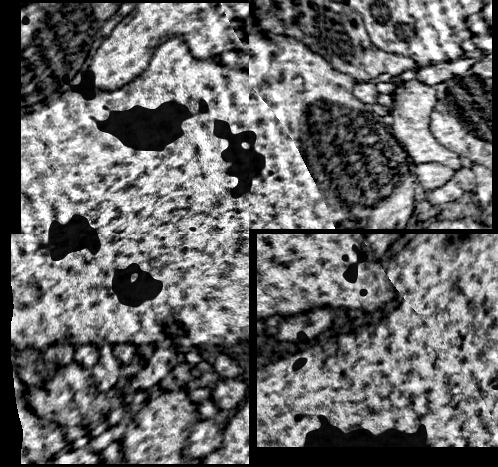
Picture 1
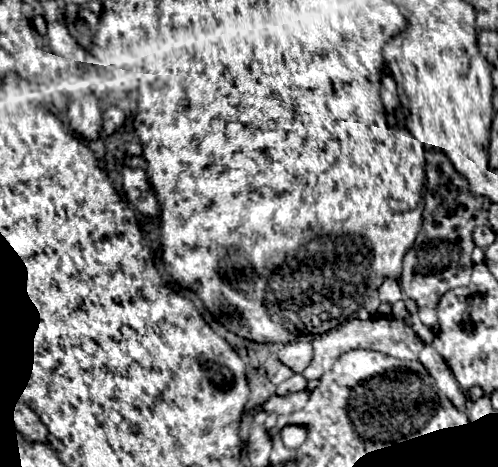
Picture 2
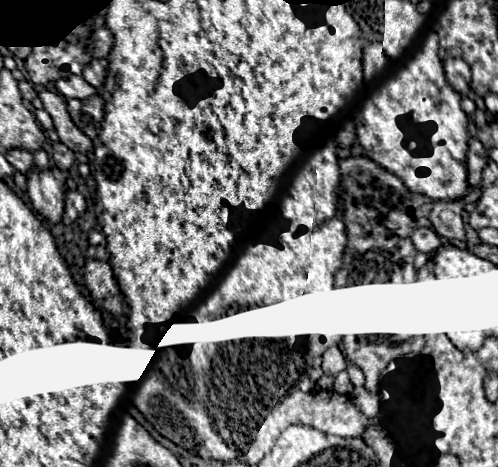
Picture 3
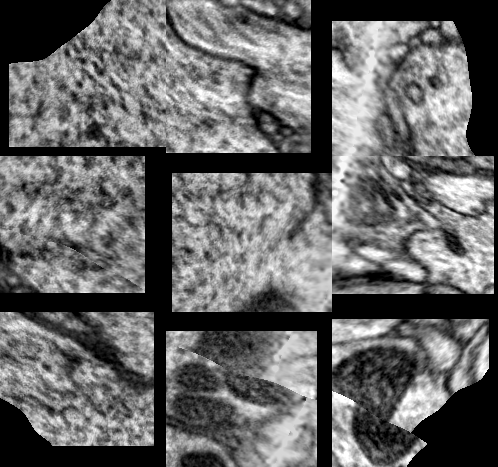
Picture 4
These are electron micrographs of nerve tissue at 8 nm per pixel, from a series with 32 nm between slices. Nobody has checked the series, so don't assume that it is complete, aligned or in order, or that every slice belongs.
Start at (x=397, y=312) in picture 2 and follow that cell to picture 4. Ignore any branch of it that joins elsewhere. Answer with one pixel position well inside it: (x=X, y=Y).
(x=361, y=267)

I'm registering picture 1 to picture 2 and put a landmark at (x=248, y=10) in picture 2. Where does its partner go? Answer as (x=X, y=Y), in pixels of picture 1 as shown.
(x=144, y=197)

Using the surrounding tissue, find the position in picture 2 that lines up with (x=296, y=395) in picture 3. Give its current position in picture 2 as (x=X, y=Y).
(x=356, y=323)

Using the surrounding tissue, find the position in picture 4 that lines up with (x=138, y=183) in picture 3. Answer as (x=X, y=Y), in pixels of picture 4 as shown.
(x=1, y=198)

